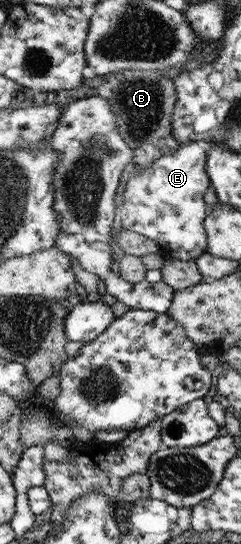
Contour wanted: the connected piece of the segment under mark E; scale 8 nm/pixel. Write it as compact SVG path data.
M197 142L181 143L179 149L157 159L147 169L134 168L135 173L123 188L121 222L125 230L137 232L157 242L161 252L171 259L195 261L207 252L205 228L207 206L203 194L212 180L205 174L205 150Z

